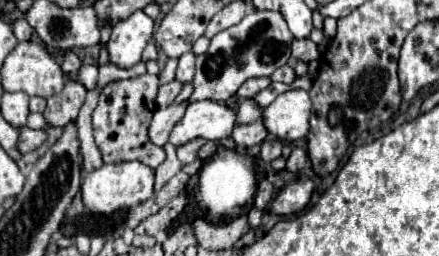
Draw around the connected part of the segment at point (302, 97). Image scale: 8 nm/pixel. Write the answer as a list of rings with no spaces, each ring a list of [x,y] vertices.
[[[288,90],[280,94],[268,108],[262,110],[262,122],[268,134],[278,140],[300,140],[310,128],[312,104],[306,90]]]

